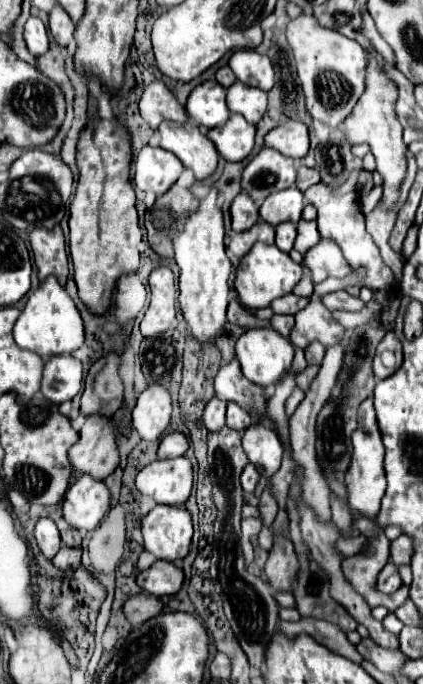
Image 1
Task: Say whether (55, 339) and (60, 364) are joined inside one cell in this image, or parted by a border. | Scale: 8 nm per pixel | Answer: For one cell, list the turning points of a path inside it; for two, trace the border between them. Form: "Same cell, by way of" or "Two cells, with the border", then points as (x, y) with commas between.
Two cells, with the border (45, 362), (47, 362), (51, 357), (54, 357), (55, 355), (72, 354)

